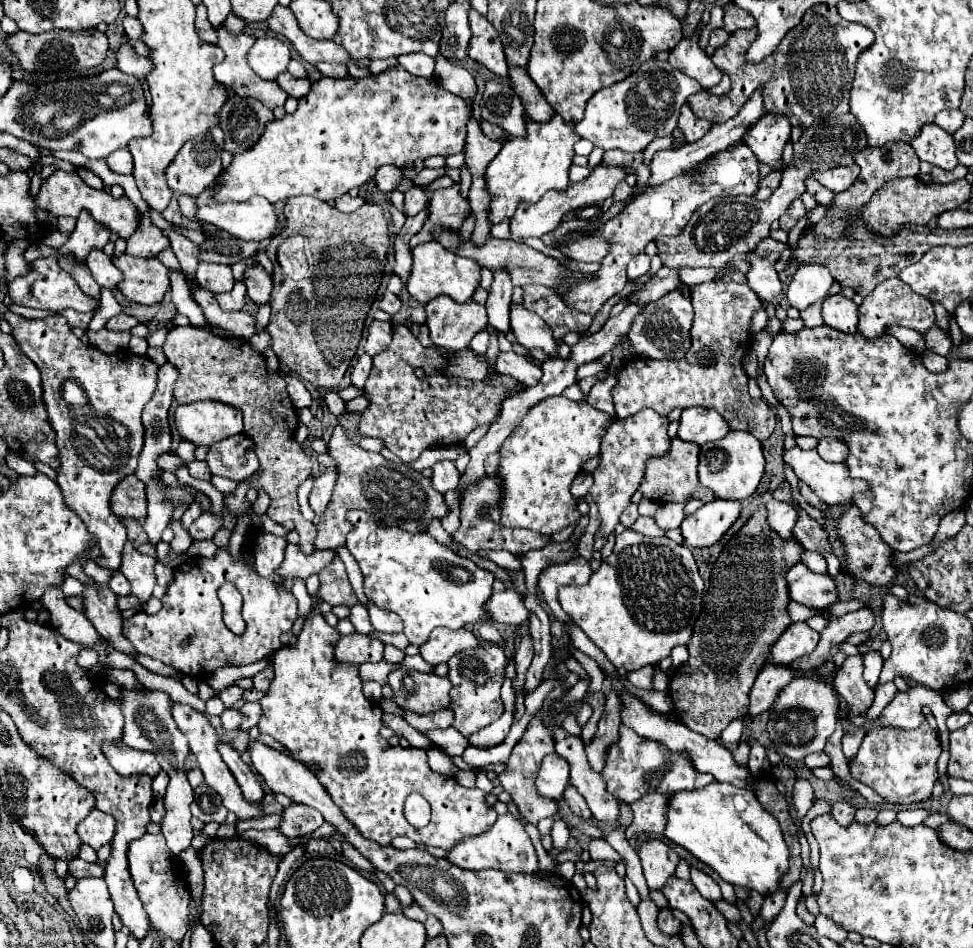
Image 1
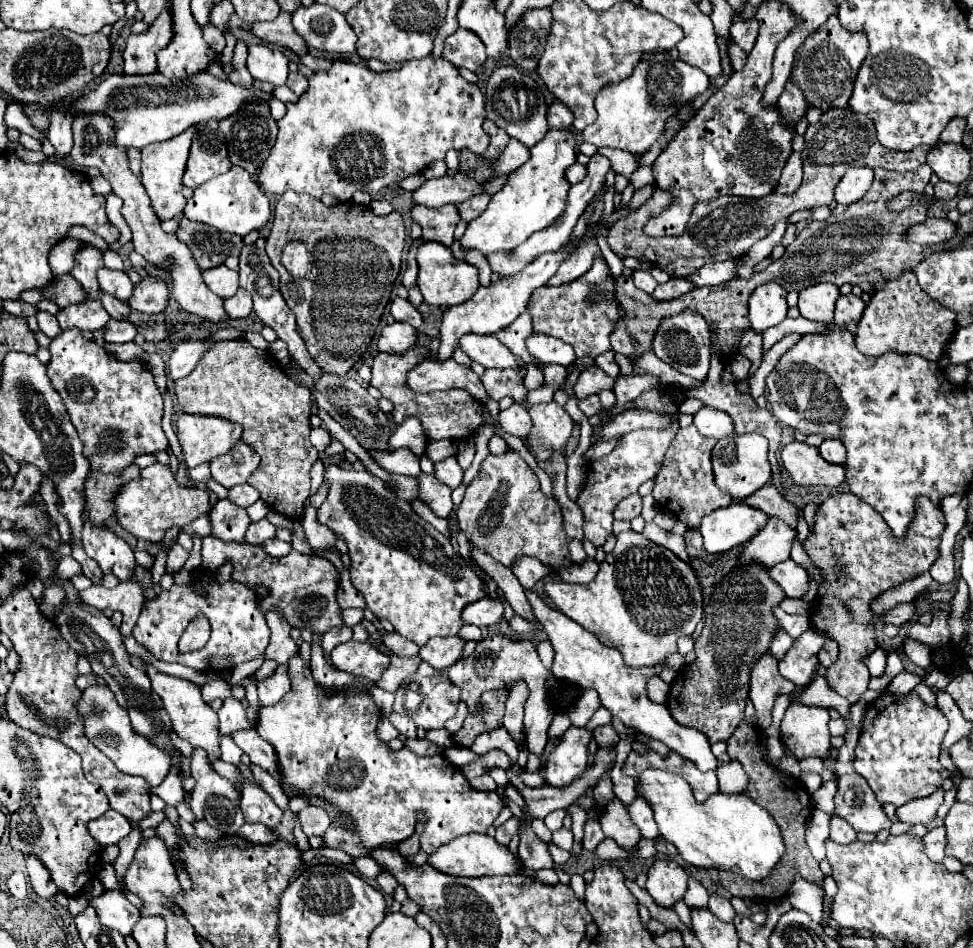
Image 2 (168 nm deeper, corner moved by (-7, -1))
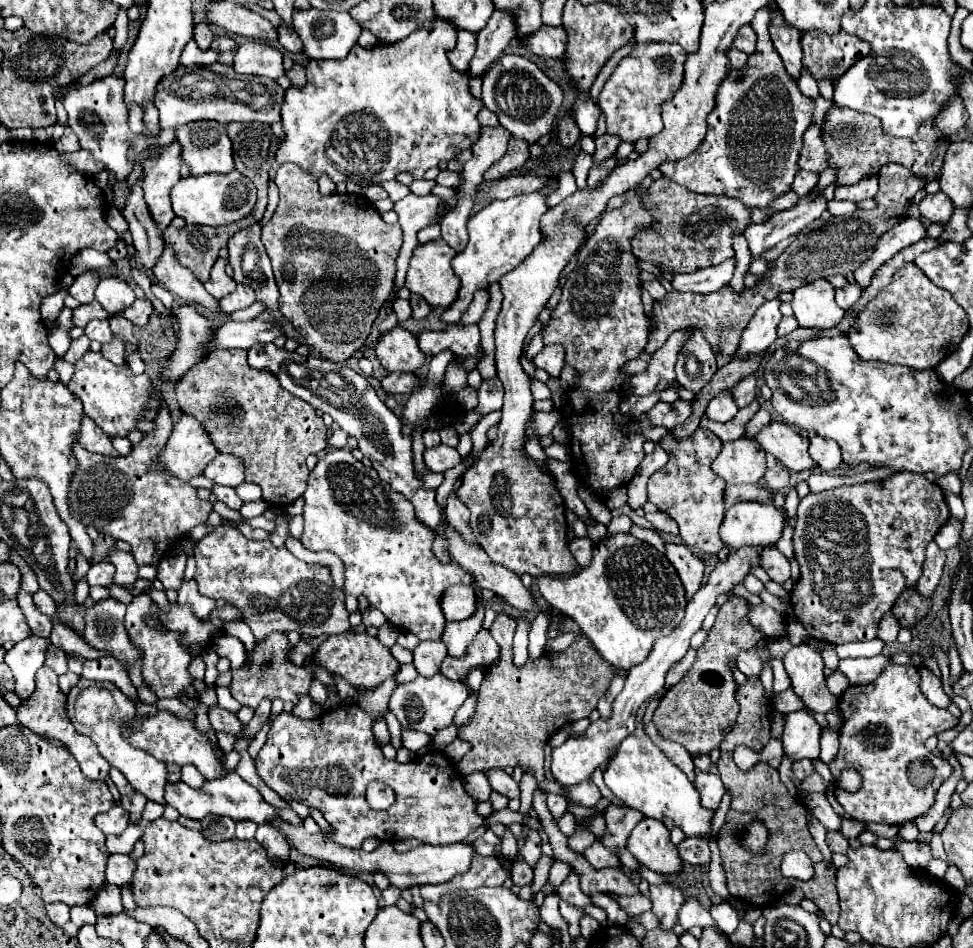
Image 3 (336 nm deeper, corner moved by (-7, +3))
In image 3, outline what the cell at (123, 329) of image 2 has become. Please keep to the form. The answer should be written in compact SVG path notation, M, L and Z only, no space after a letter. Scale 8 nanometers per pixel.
M100 319L90 321L90 323L86 325L84 333L86 333L90 339L96 339L96 341L100 341L100 343L108 343L108 341L114 339L114 333L112 333L108 321L100 321Z

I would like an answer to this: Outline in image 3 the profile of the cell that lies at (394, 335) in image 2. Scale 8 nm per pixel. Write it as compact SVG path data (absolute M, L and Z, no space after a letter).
M402 325L392 327L388 333L380 335L376 345L376 357L386 371L420 371L424 363L424 353L418 347L414 333Z

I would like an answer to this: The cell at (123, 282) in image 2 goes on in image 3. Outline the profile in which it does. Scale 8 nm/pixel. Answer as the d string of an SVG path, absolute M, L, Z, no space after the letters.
M102 277L96 287L96 299L102 303L102 307L112 313L122 313L126 307L130 307L136 299L130 283L126 283L120 277Z

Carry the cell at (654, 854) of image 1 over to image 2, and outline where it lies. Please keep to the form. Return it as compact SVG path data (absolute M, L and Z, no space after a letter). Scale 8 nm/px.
M656 861L648 871L646 891L652 899L666 909L672 909L686 893L688 873L674 861Z

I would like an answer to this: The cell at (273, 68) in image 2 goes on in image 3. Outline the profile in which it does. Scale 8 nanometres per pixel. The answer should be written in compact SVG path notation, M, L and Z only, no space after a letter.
M248 41L238 47L234 57L234 69L242 75L260 75L278 79L284 75L282 53L266 43Z

